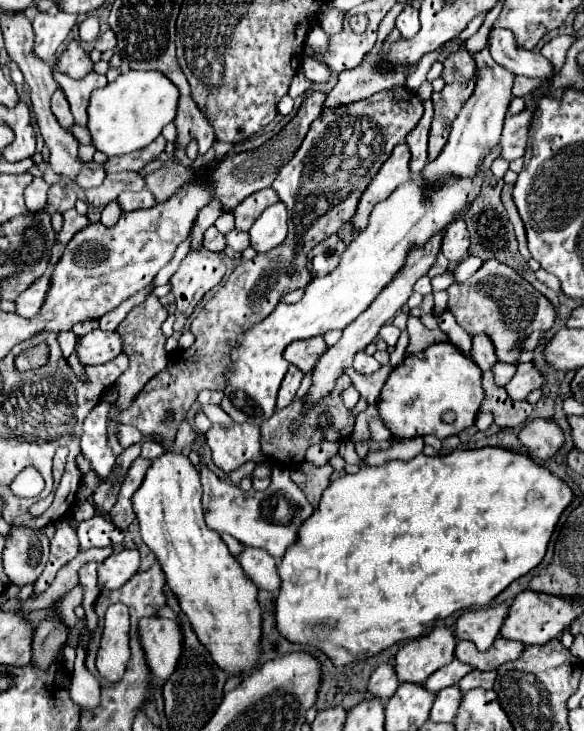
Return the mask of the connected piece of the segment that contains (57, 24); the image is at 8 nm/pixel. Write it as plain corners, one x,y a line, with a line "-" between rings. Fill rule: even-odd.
38,13
32,21
34,33
36,33
36,41
34,41
34,53
44,59
50,61
54,57
54,53
58,51
58,47
70,37
72,27
76,25
78,17
72,17
68,13
56,13
56,15
48,15
48,13

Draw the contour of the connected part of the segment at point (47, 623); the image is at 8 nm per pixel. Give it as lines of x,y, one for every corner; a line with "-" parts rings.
54,613
44,619
32,635
32,665
38,669
48,669
48,665
60,655
60,645
68,639
68,629
62,625
60,617

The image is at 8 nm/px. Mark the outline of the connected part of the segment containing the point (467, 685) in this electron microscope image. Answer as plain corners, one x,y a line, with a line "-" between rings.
470,671
470,673
458,683
458,687
460,687
462,693
470,691
472,687
486,687
486,689
492,689
494,679
496,679
496,671

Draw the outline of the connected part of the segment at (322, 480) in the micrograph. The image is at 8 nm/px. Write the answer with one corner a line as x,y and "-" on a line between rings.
304,461
302,465
290,469
290,477
296,485
300,485
300,489
304,489
308,501
312,507
318,507
318,501
324,493
324,489
330,485
330,475
332,475
332,465
312,465
308,461

